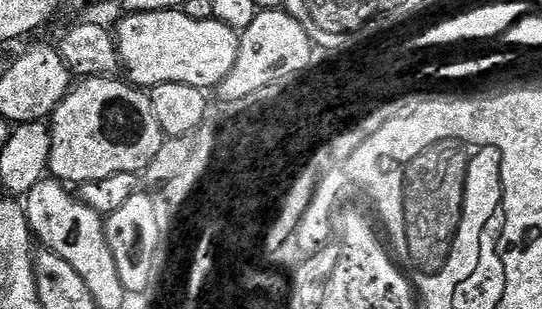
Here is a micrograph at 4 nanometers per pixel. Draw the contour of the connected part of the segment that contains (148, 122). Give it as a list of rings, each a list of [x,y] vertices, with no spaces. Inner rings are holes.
[[[117,76],[87,78],[78,81],[73,89],[57,106],[48,123],[51,138],[51,156],[48,173],[65,184],[80,184],[91,180],[107,180],[119,172],[140,175],[159,156],[159,148],[165,142],[164,132],[155,120],[151,100],[144,89],[138,88]]]

